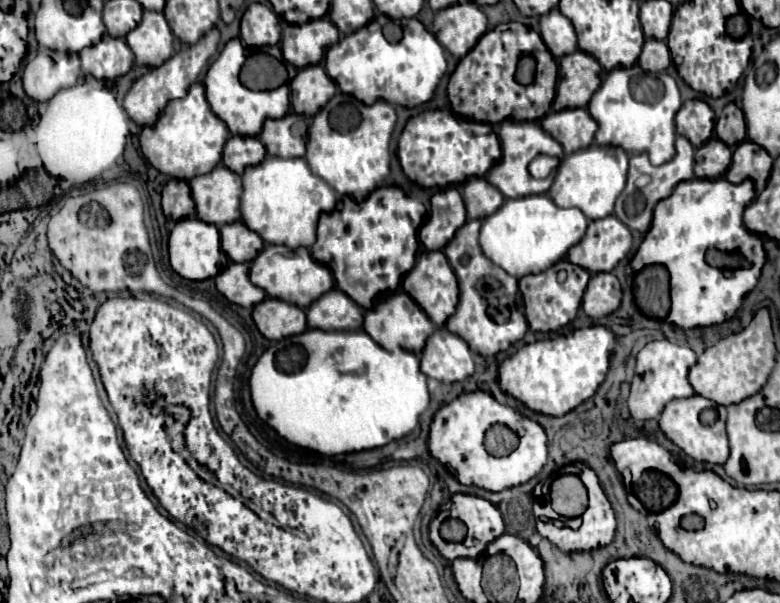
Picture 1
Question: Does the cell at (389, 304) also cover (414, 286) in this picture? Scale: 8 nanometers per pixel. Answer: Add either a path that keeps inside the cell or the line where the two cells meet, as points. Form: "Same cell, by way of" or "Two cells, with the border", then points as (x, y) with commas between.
Two cells, with the border (401, 289), (416, 301), (424, 310), (424, 313), (428, 314), (428, 317), (431, 317), (435, 326)

